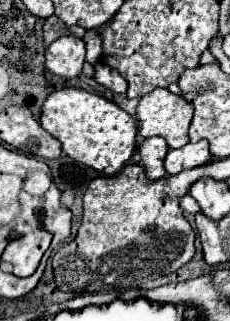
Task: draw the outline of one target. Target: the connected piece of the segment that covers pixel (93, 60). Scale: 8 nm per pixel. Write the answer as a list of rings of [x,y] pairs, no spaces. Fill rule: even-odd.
[[[112,17],[106,24],[103,26],[87,30],[83,41],[86,47],[86,57],[85,60],[92,65],[95,65],[101,60],[102,55],[102,41],[100,34],[103,30],[105,30],[113,21],[114,17]]]

